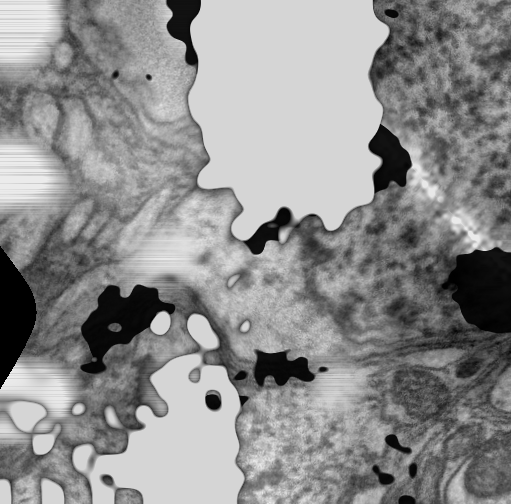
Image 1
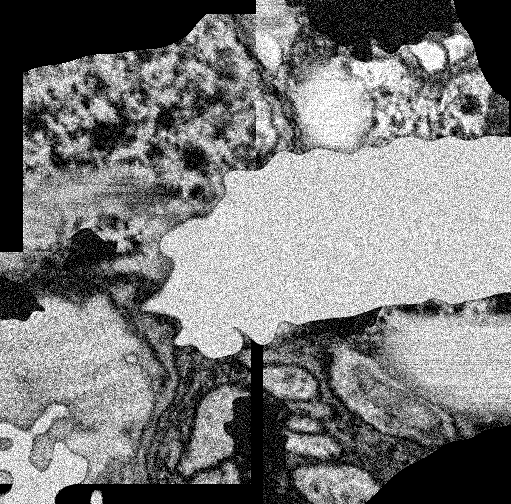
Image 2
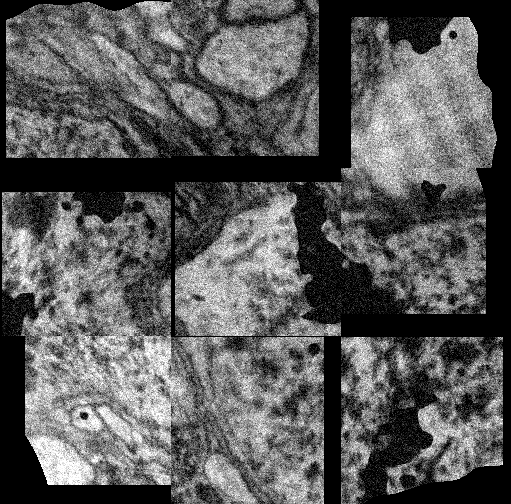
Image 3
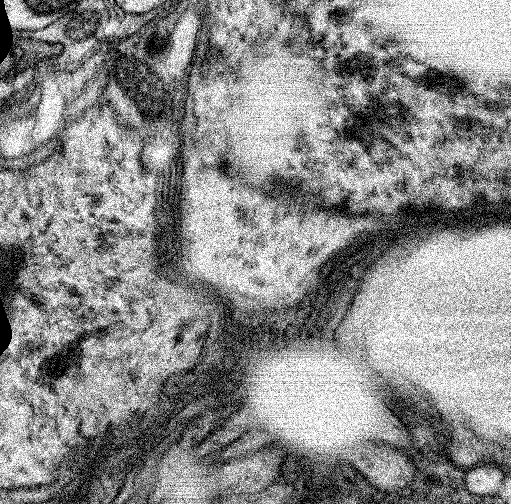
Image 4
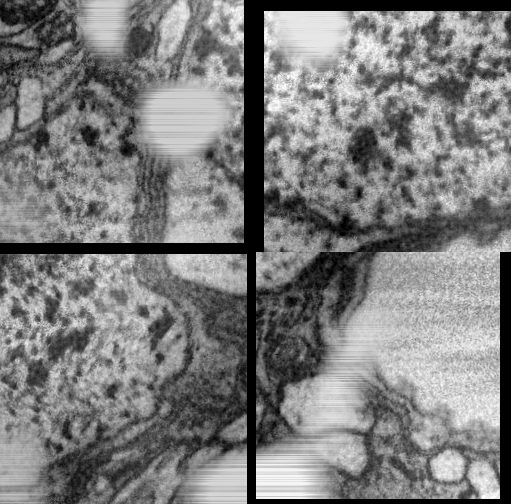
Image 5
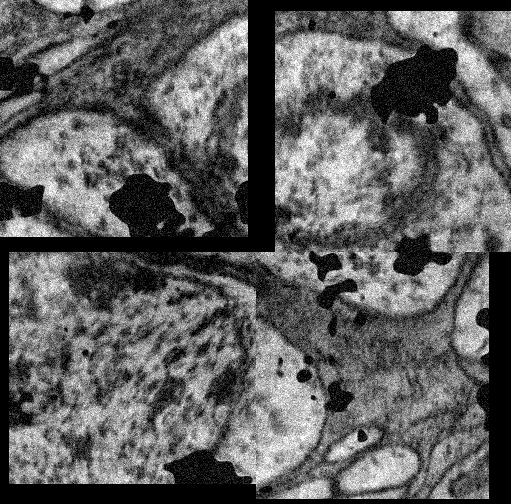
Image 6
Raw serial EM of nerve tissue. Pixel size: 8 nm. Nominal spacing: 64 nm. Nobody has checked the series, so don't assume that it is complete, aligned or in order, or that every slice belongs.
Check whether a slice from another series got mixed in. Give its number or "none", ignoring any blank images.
6

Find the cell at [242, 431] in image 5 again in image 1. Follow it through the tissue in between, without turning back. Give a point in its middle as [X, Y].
[134, 231]

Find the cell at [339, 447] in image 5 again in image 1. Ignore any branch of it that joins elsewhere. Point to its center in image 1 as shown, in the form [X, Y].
[38, 114]

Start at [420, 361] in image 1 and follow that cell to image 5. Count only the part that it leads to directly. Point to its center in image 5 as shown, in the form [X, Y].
[173, 26]

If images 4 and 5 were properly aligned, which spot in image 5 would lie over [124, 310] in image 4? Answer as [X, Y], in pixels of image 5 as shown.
[98, 316]

